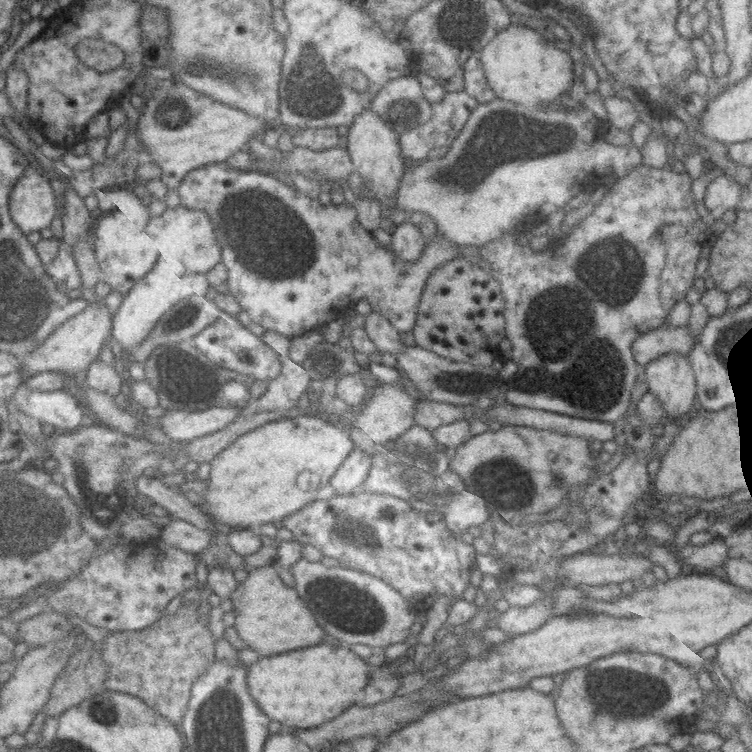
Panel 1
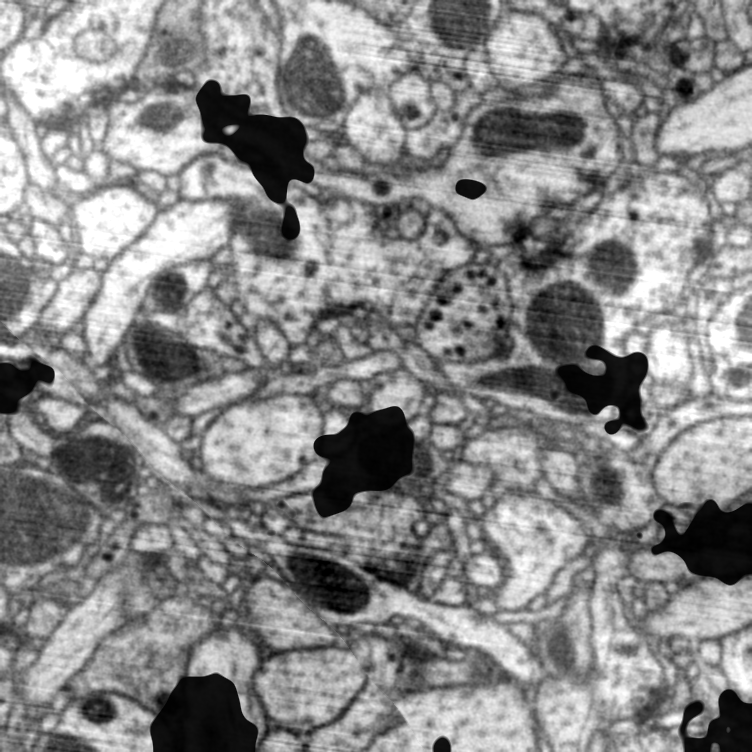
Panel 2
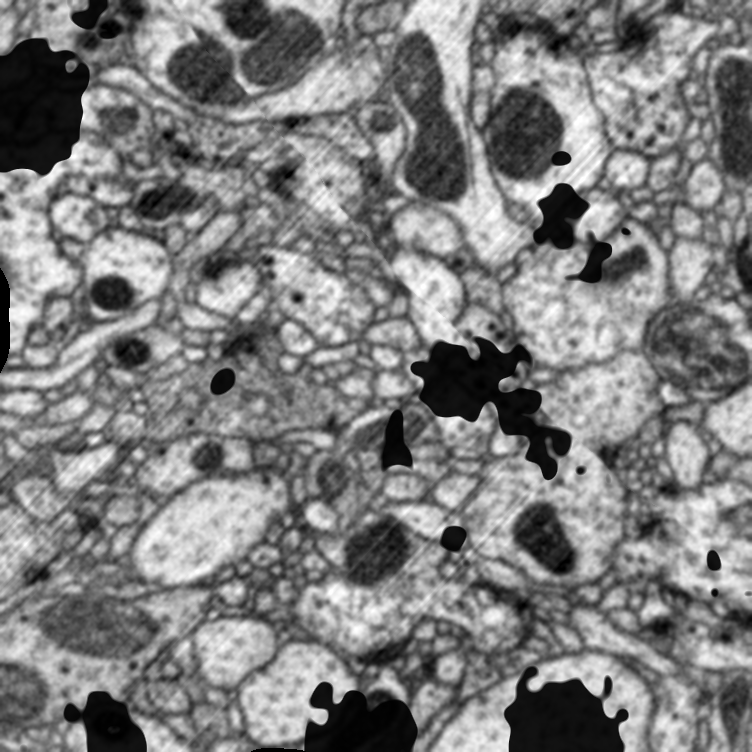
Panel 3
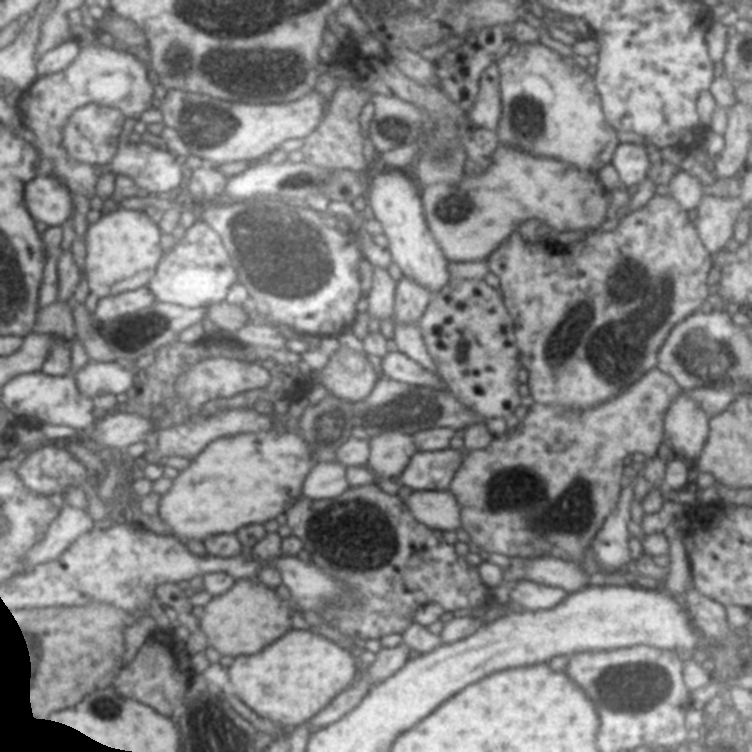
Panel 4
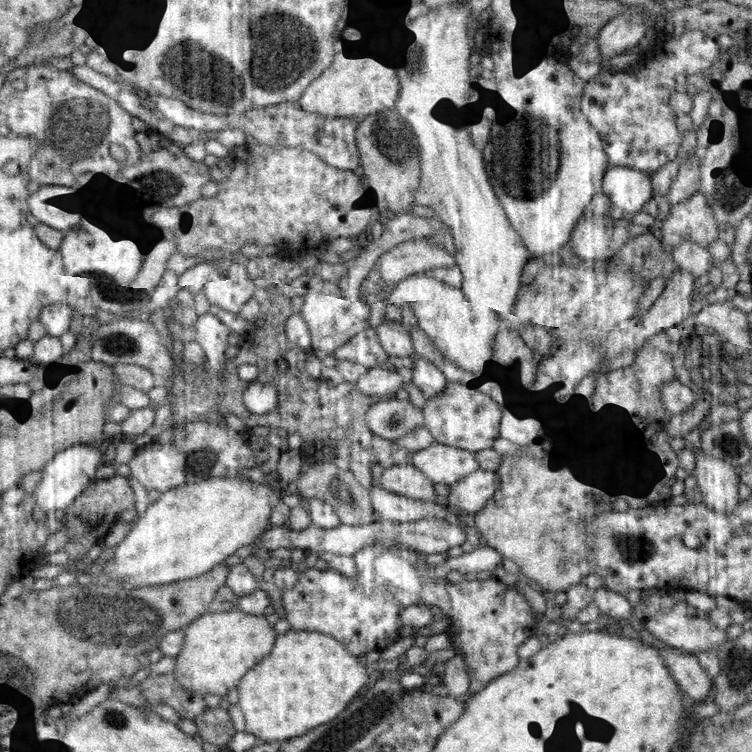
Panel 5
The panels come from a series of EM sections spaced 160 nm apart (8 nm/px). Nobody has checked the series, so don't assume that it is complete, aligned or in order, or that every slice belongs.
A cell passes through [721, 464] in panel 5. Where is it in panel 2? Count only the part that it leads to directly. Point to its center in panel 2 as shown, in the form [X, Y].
[668, 360]

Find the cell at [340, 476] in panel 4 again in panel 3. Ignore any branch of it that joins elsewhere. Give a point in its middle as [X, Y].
[320, 516]

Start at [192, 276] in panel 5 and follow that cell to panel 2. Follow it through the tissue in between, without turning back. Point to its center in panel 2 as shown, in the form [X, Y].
[189, 232]

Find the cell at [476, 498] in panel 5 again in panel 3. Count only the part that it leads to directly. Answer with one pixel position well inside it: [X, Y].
[451, 493]

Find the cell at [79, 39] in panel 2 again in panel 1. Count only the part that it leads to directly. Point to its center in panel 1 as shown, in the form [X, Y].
[101, 56]

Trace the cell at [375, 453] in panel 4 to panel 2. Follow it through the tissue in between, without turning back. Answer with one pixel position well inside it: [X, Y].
[396, 397]

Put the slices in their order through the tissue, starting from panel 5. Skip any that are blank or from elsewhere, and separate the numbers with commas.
5, 3, 4, 1, 2

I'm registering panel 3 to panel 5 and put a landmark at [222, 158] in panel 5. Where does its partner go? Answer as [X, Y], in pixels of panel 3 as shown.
[246, 170]

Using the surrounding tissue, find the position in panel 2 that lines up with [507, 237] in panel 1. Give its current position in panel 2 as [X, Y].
[509, 236]

